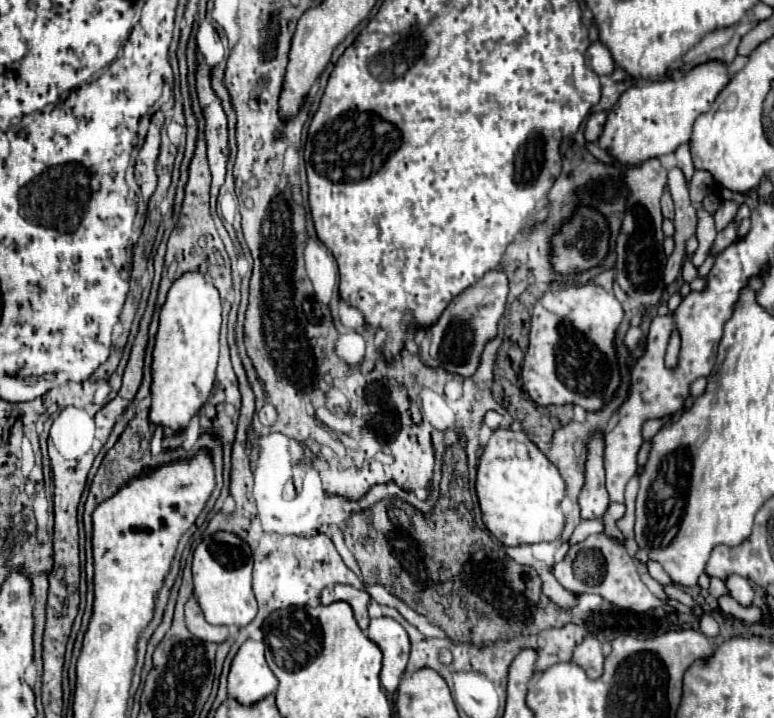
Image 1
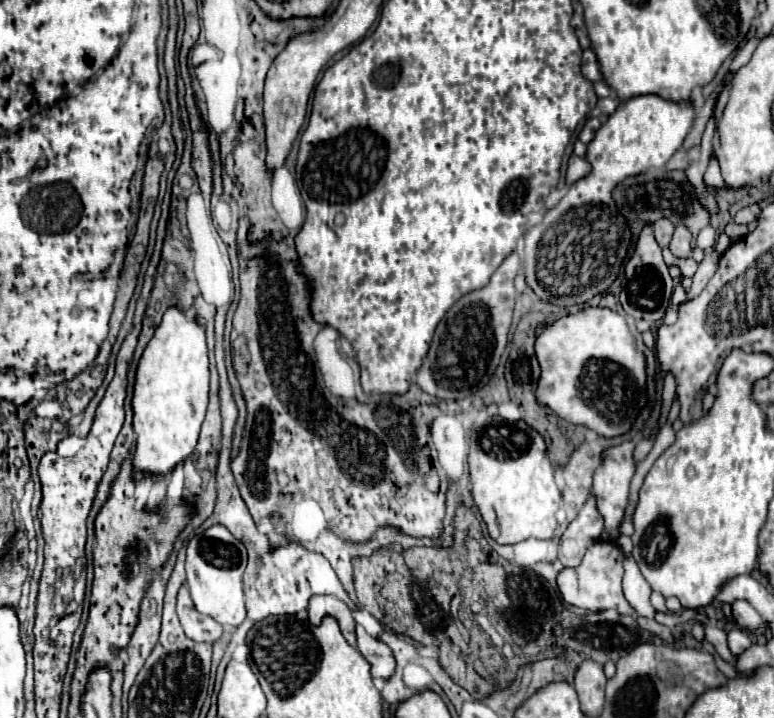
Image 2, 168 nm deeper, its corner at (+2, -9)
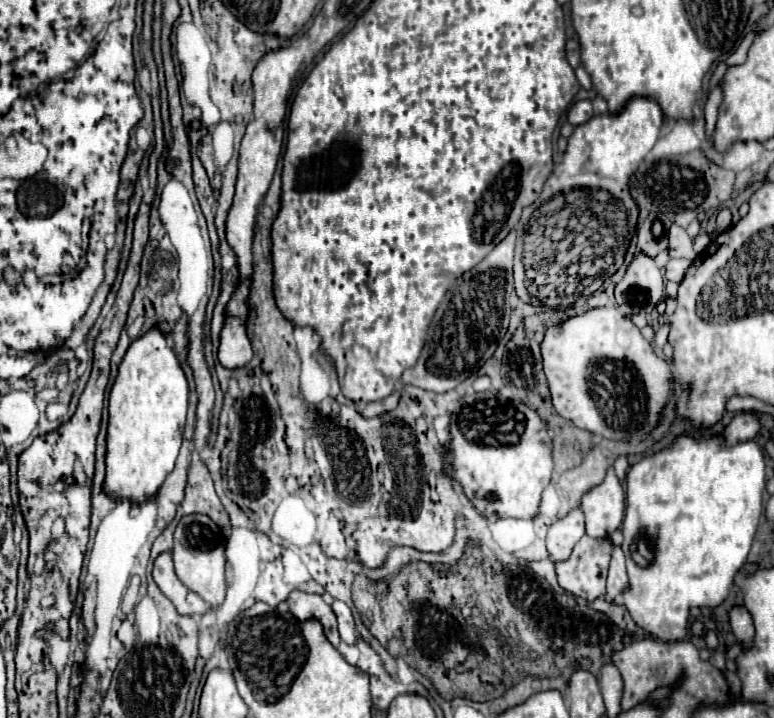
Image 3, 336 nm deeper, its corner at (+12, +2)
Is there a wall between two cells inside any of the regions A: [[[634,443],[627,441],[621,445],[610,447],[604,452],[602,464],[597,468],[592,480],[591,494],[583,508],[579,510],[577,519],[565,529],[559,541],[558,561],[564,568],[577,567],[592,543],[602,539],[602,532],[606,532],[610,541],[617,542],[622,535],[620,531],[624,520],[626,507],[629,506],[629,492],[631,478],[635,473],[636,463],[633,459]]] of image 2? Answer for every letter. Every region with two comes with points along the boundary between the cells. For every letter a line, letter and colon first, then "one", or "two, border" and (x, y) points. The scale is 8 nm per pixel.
A: two, border (592, 496), (594, 497), (596, 509), (603, 519), (604, 531)

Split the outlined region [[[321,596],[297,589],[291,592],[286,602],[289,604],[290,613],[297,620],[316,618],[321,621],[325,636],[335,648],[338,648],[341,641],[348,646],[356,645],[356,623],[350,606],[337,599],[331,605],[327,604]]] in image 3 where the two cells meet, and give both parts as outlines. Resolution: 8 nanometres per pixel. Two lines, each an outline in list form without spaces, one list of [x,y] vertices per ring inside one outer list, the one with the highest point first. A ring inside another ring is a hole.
[[[299,589],[291,592],[291,595],[286,600],[289,604],[289,611],[299,621],[316,618],[323,625],[324,634],[329,642],[338,648],[341,643],[340,634],[338,632],[338,622],[335,612],[331,609],[330,604],[327,604],[321,597],[322,595],[315,593],[302,592]]]
[[[334,600],[330,605],[335,616],[337,616],[338,632],[342,642],[348,646],[356,645],[357,630],[355,628],[355,620],[349,605],[345,604],[342,600]]]

